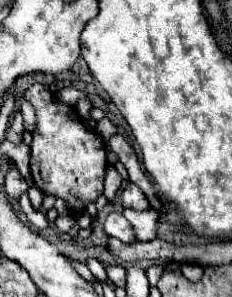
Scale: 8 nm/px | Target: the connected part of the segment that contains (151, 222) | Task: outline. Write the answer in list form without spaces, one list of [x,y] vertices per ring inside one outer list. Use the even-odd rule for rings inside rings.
[[[124,209],[124,217],[130,221],[134,227],[134,233],[138,241],[150,241],[156,237],[156,223],[158,223],[158,213],[154,209],[148,211],[134,211],[134,209]]]

